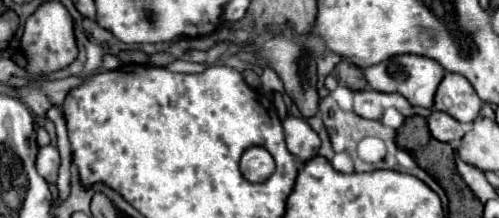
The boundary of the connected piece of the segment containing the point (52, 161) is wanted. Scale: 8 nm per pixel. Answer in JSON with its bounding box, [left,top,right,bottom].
[36,146,60,182]

